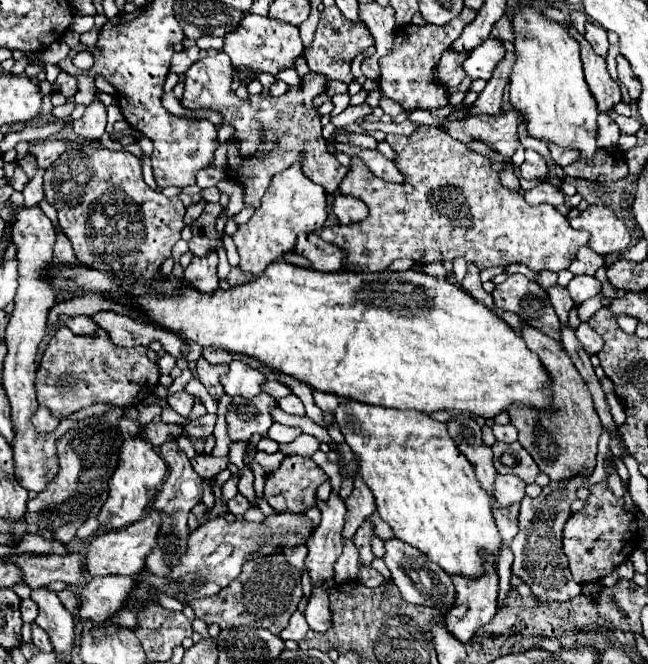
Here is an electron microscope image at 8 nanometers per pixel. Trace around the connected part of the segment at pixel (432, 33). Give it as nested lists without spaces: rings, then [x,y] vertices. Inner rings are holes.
[[[464,8],[462,14],[446,24],[446,26],[434,26],[434,24],[424,24],[424,26],[402,26],[398,28],[392,52],[380,60],[382,68],[382,94],[396,100],[404,112],[410,110],[432,110],[432,108],[442,108],[448,106],[450,94],[446,90],[446,98],[442,98],[442,88],[436,78],[436,66],[440,56],[450,48],[450,44],[462,34],[462,30],[476,18],[474,8]]]

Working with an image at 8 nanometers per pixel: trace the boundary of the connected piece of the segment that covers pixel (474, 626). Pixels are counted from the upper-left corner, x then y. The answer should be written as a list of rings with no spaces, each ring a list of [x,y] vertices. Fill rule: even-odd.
[[[486,562],[482,578],[452,578],[452,582],[456,586],[456,606],[446,614],[446,626],[460,642],[468,642],[496,614],[496,562]]]

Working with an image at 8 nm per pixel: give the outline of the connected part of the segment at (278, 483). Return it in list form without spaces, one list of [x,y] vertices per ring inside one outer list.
[[[284,456],[280,468],[266,476],[266,500],[276,512],[304,514],[316,506],[316,488],[326,480],[326,472],[312,458]]]

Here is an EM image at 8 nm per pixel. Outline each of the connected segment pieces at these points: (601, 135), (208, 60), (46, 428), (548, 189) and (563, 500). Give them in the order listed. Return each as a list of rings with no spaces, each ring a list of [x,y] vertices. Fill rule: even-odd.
[[[600,114],[598,116],[598,148],[614,146],[618,138],[620,138],[620,128],[616,126],[616,122],[610,116]]]
[[[222,50],[202,58],[186,72],[186,86],[180,104],[186,110],[218,110],[222,114],[222,124],[234,128],[226,152],[226,170],[228,174],[234,174],[230,178],[244,186],[244,202],[250,204],[234,216],[234,222],[244,224],[254,214],[254,208],[260,206],[260,198],[264,196],[272,176],[280,170],[286,170],[294,162],[302,164],[302,172],[306,178],[324,186],[328,194],[336,194],[342,178],[348,174],[348,168],[342,166],[336,156],[328,152],[326,140],[322,138],[318,106],[314,106],[314,98],[326,92],[330,78],[322,78],[322,74],[310,72],[302,76],[300,86],[290,86],[280,98],[250,96],[250,100],[240,100],[230,88],[232,72],[234,66]]]
[[[40,406],[40,408],[36,410],[34,418],[32,418],[32,424],[34,424],[36,430],[40,430],[40,432],[52,432],[52,430],[58,426],[58,422],[60,422],[60,420],[56,420],[56,418],[50,414],[50,410],[46,410],[44,406]]]
[[[540,182],[536,188],[524,192],[524,198],[526,198],[526,202],[530,206],[538,206],[538,204],[546,202],[546,204],[558,208],[560,204],[564,204],[564,194],[558,188],[554,188],[552,184],[548,184],[548,182]]]
[[[582,476],[570,482],[550,482],[542,488],[538,498],[524,498],[520,506],[520,532],[512,540],[510,550],[514,554],[512,572],[530,586],[536,602],[566,602],[582,592],[582,586],[574,582],[568,558],[562,552],[562,528],[570,518],[570,504],[576,500],[576,490],[582,486]]]

